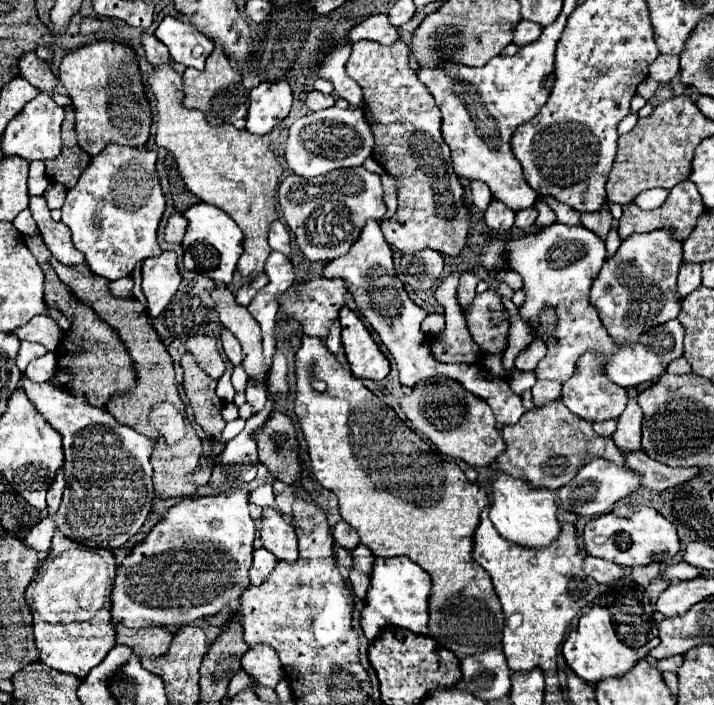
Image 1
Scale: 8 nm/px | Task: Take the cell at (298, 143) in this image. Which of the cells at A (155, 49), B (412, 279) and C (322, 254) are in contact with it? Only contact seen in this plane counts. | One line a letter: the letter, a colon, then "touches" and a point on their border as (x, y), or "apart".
A: apart
B: apart
C: touches (327, 172)

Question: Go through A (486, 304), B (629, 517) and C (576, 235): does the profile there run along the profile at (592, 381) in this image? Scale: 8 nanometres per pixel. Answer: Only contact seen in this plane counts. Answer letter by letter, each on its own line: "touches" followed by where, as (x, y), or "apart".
A: apart
B: apart
C: touches (602, 369)

